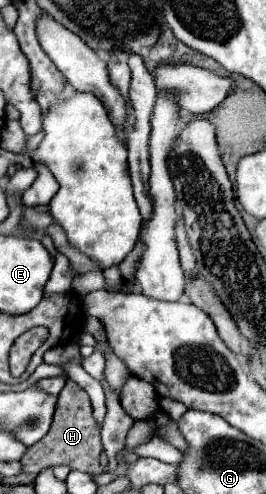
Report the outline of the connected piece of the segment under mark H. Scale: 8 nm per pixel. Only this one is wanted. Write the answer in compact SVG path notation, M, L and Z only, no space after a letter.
M68 380L64 390L58 396L50 432L40 442L36 442L34 446L30 446L26 450L22 464L24 464L24 472L32 472L32 474L38 474L40 470L48 468L50 464L66 464L66 466L70 466L70 470L100 474L106 470L100 466L100 452L102 452L100 424L92 416L90 398L76 382Z

